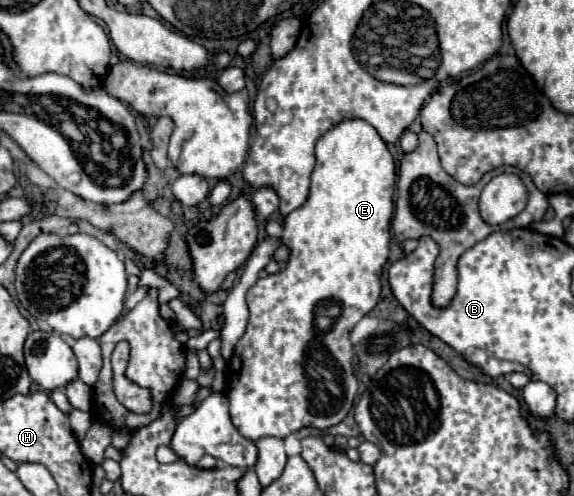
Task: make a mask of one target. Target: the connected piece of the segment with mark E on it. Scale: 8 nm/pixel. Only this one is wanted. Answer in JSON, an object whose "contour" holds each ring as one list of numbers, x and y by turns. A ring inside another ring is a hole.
{"contour":[[344,119,342,123,334,125,330,131,326,131,326,135,322,135,316,143,316,167,312,171,312,183,310,183,310,193,308,199,302,207,294,209,290,215,286,215,280,221,268,221,266,223,266,235,280,239,288,249,290,249,290,259,286,263,286,267,274,275,268,275,264,279,258,279,254,287,250,287,246,303,250,309,250,319,248,319,248,327,244,337,238,341,234,355,226,367,226,395,230,399,230,419,234,423,234,427,238,429,240,435,244,435,246,439,260,439,260,437,286,437,292,431,298,431,302,427,316,427,316,429,328,429,332,425,338,425,348,411,354,405,354,397,358,391,358,383,356,377,352,373,352,343,350,343,350,331,352,327,364,317,368,315,374,305,380,299,380,275,382,275,382,267,388,261,388,253,390,253,390,219,392,219,392,211,394,211,394,183,396,183,396,165,394,165,394,157,388,151,386,143,382,141,382,137,378,135,378,131,374,131,374,127,370,127,370,123,366,123,364,119]]}

